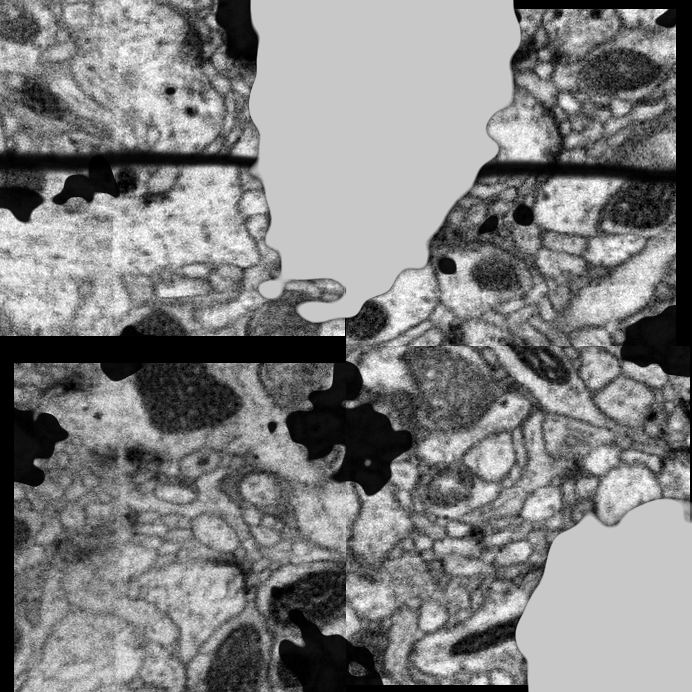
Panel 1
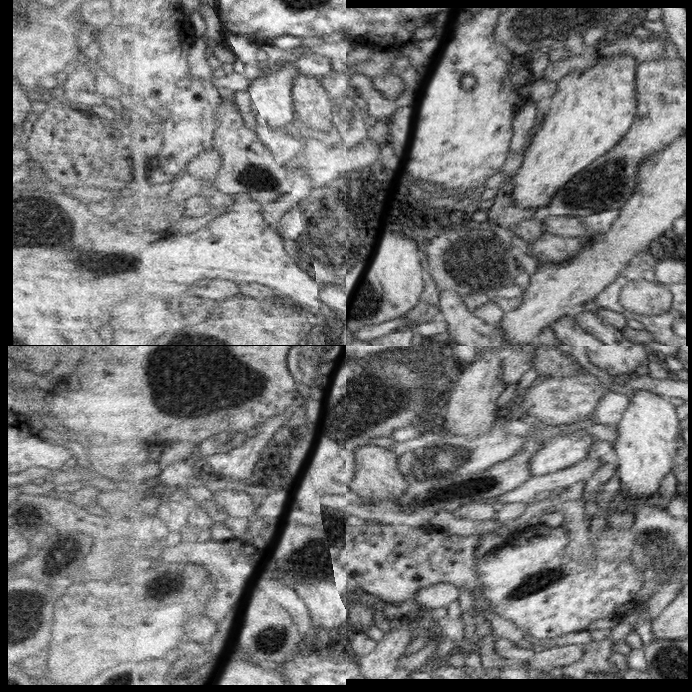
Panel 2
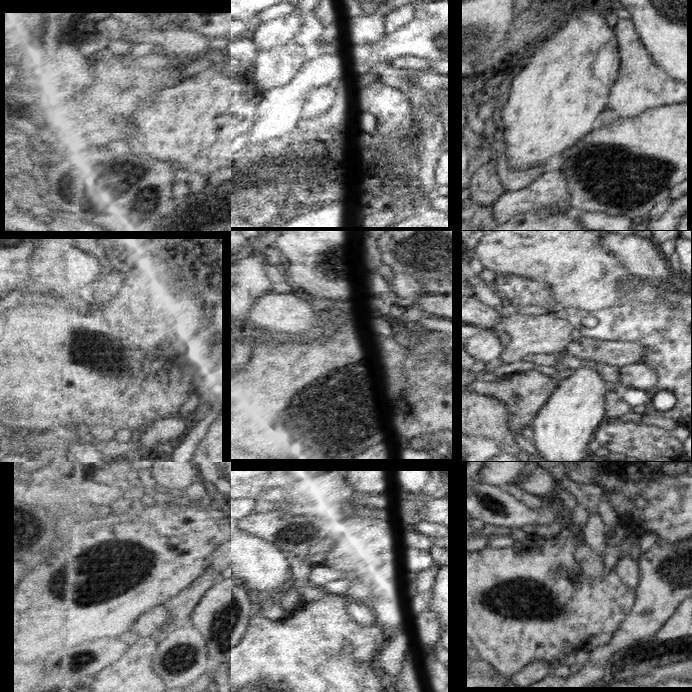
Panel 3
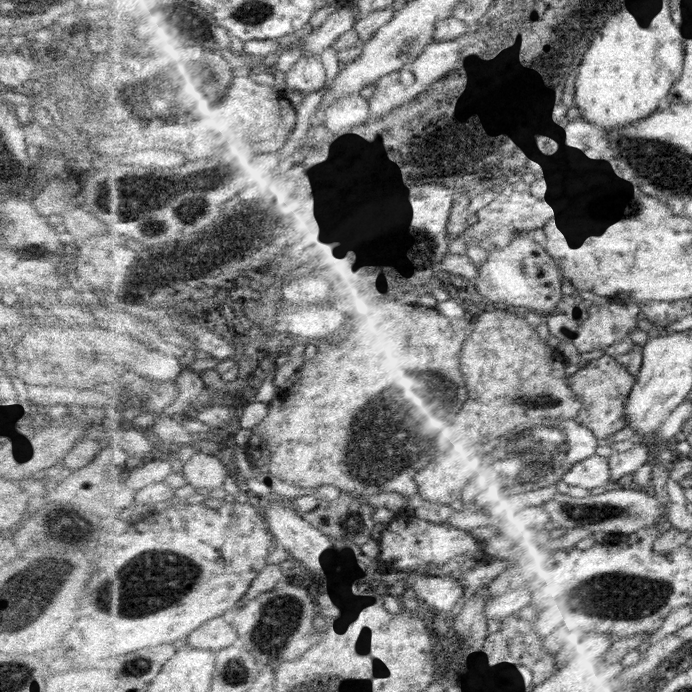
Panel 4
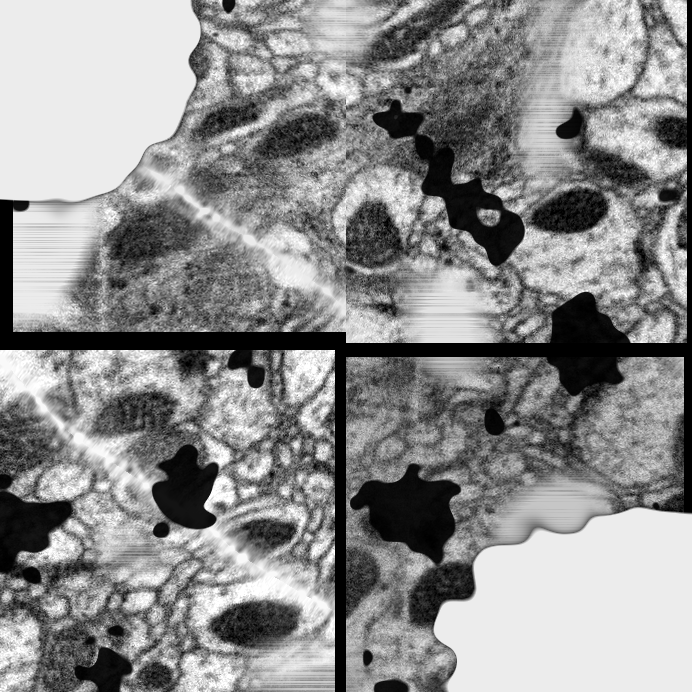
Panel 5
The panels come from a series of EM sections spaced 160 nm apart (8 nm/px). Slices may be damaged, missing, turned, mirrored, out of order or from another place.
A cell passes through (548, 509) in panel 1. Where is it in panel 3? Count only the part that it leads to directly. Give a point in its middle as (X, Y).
(504, 469)

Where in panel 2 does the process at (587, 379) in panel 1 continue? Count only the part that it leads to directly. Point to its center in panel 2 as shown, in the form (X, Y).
(572, 336)

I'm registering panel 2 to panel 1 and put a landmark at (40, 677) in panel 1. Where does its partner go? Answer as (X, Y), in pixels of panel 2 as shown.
(59, 654)

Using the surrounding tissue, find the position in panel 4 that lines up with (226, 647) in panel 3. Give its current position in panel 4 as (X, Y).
(269, 667)

